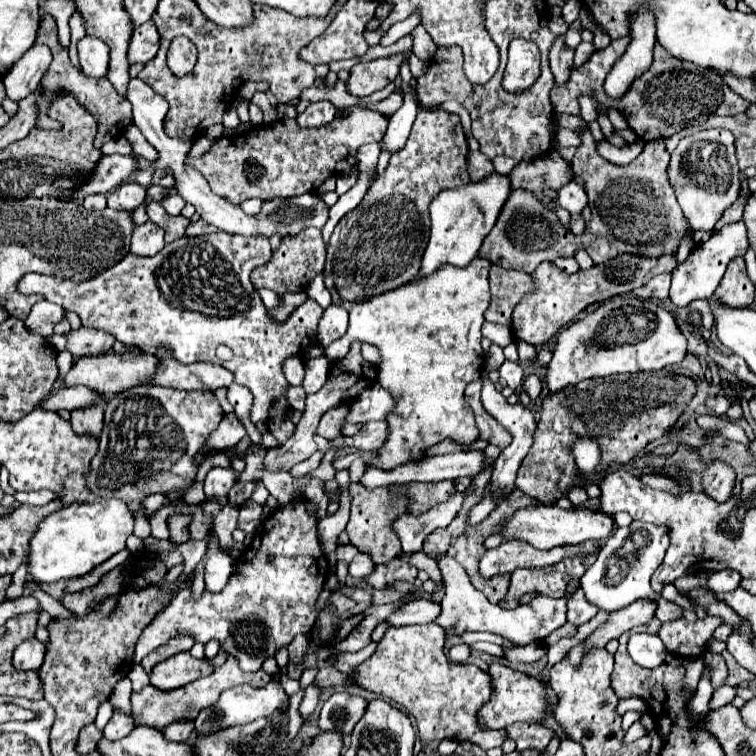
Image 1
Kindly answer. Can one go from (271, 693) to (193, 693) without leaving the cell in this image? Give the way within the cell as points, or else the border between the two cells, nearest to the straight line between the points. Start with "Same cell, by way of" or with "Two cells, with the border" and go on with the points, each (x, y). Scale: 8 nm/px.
Two cells, with the border (194, 721), (204, 708), (213, 706), (218, 701), (220, 694), (228, 688), (233, 688), (240, 684), (249, 684), (261, 688), (273, 681), (280, 683)

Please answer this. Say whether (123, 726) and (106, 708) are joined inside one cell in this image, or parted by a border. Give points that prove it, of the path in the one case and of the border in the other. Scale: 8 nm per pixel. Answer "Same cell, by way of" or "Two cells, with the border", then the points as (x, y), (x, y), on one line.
Two cells, with the border (103, 731), (104, 728), (108, 725), (108, 722), (110, 722), (110, 720), (112, 719), (113, 710)

